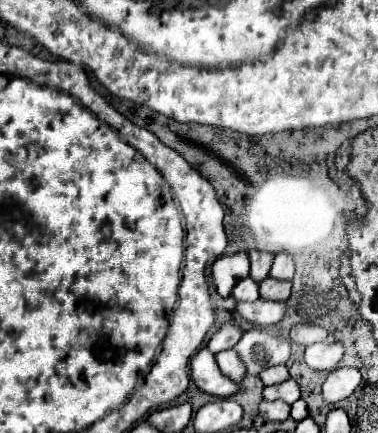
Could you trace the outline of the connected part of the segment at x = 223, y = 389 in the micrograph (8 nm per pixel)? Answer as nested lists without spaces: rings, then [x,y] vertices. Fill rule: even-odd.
[[[202,348],[190,362],[190,376],[194,380],[194,384],[212,396],[218,398],[228,398],[232,394],[238,392],[238,384],[234,384],[230,378],[224,378],[214,354],[208,348]]]

